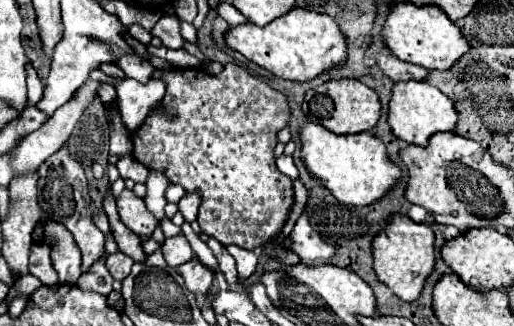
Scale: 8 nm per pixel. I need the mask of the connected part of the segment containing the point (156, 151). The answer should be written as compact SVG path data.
M227 64L217 76L199 68L175 68L171 72L157 70L153 78L167 82L163 110L149 114L141 128L135 130L133 156L149 170L157 170L165 174L169 182L183 186L187 192L201 192L197 222L205 234L213 236L221 244L257 250L273 240L281 232L289 210L295 204L293 182L277 170L273 154L277 146L277 132L287 126L291 116L287 96L253 78L237 64Z

